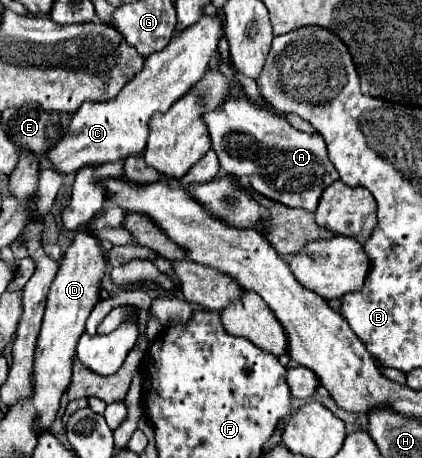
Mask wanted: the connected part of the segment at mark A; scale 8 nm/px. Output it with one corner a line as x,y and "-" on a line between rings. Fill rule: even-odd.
244,94
230,96
218,112
204,114
210,130
212,150
218,154
220,172
246,176
258,194
314,212
322,192
338,180
338,170
328,158
326,142
320,134
306,134
292,128
284,118
258,108

